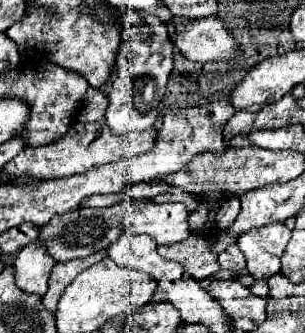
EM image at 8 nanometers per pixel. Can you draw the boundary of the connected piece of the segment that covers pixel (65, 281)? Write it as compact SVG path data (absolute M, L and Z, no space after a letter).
M94 252L88 258L82 260L70 260L70 262L58 262L52 268L50 280L48 280L48 292L44 294L44 306L52 312L56 312L56 304L64 292L64 288L84 270L88 270L90 266L98 264L102 258L106 256L106 252Z

